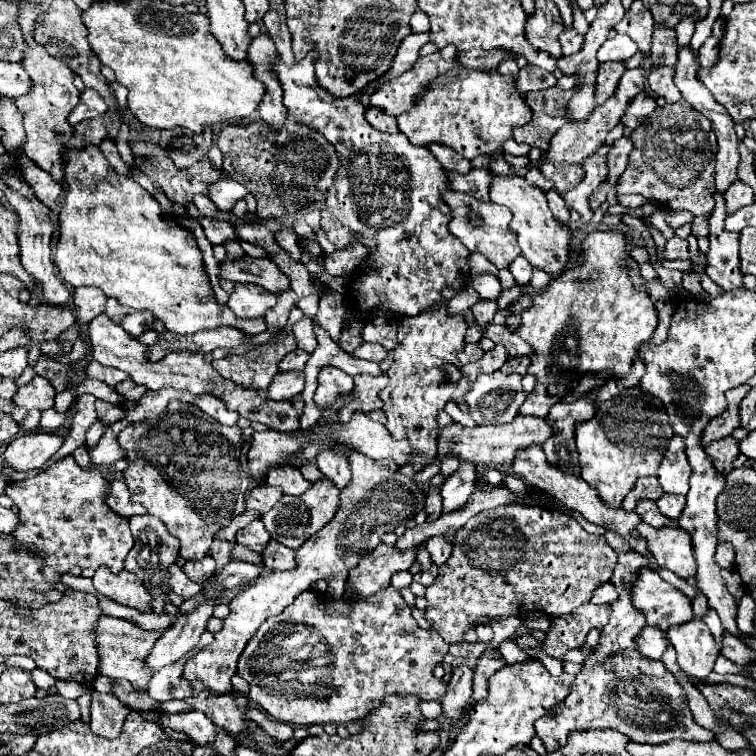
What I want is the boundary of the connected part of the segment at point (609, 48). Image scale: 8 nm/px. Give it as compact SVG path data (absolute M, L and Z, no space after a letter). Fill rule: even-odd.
M615 35L613 39L607 39L605 41L605 45L597 53L597 59L601 63L603 61L611 61L611 59L627 61L635 53L637 53L637 45L627 35Z

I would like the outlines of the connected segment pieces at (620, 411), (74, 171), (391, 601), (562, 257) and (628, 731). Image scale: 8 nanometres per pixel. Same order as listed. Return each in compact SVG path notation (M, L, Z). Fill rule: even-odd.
M639 387L625 389L619 397L609 399L601 403L593 415L593 419L581 423L575 427L575 441L577 441L577 451L579 451L579 463L581 463L581 477L599 493L601 501L609 509L619 509L623 497L629 493L629 489L635 485L639 477L655 475L661 453L667 447L667 441L671 441L673 431L669 425L667 411L663 409L663 403L649 395L643 393Z
M87 145L81 149L63 147L65 159L65 183L67 193L59 211L59 241L55 249L55 265L65 283L73 287L95 285L107 297L115 297L121 305L133 307L137 311L151 311L165 323L169 331L175 333L197 333L203 329L217 329L223 325L243 329L247 335L259 335L267 329L265 319L239 319L229 307L219 305L211 283L203 269L203 257L191 233L181 229L181 223L173 217L165 217L157 199L145 191L129 175L119 175L97 145Z
M387 587L371 597L351 601L335 601L327 599L323 593L305 591L299 593L293 605L281 615L269 617L259 627L239 657L237 675L249 683L249 699L261 705L261 709L277 721L291 725L343 725L365 717L371 709L383 703L383 697L389 695L415 695L423 701L439 701L445 693L445 683L433 677L433 667L443 661L447 651L449 645L439 637L439 633L425 631L417 625L409 605L395 587ZM283 671L293 671L293 675L303 673L303 677L283 681Z
M495 151L495 161L489 167L495 173L495 183L491 183L491 201L497 205L505 205L513 211L511 219L511 229L517 231L517 243L527 257L527 261L549 273L551 279L559 279L567 269L579 263L579 255L573 259L573 249L571 249L571 229L561 225L549 205L547 199L543 197L543 191L529 185L523 177L511 177L509 175L509 163L503 161L503 151Z
M625 649L611 659L611 665L595 669L595 673L579 673L577 679L589 679L587 695L585 683L575 683L575 687L583 687L583 691L579 689L573 691L573 697L569 695L569 707L551 709L543 719L539 719L537 737L549 753L563 747L573 731L589 729L617 729L631 741L649 745L667 743L673 739L691 743L715 741L713 731L703 729L693 721L693 715L685 705L685 697L679 697L679 683L663 661L645 659L637 649Z

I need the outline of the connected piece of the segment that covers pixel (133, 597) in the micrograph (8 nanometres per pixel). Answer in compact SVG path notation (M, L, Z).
M99 567L95 571L93 585L99 593L111 597L115 603L133 607L139 613L151 613L151 593L145 589L143 581L139 581L139 577L135 577L127 569L113 573L111 569Z

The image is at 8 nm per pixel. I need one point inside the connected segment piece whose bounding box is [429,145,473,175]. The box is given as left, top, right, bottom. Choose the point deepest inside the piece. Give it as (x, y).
(450, 160)

